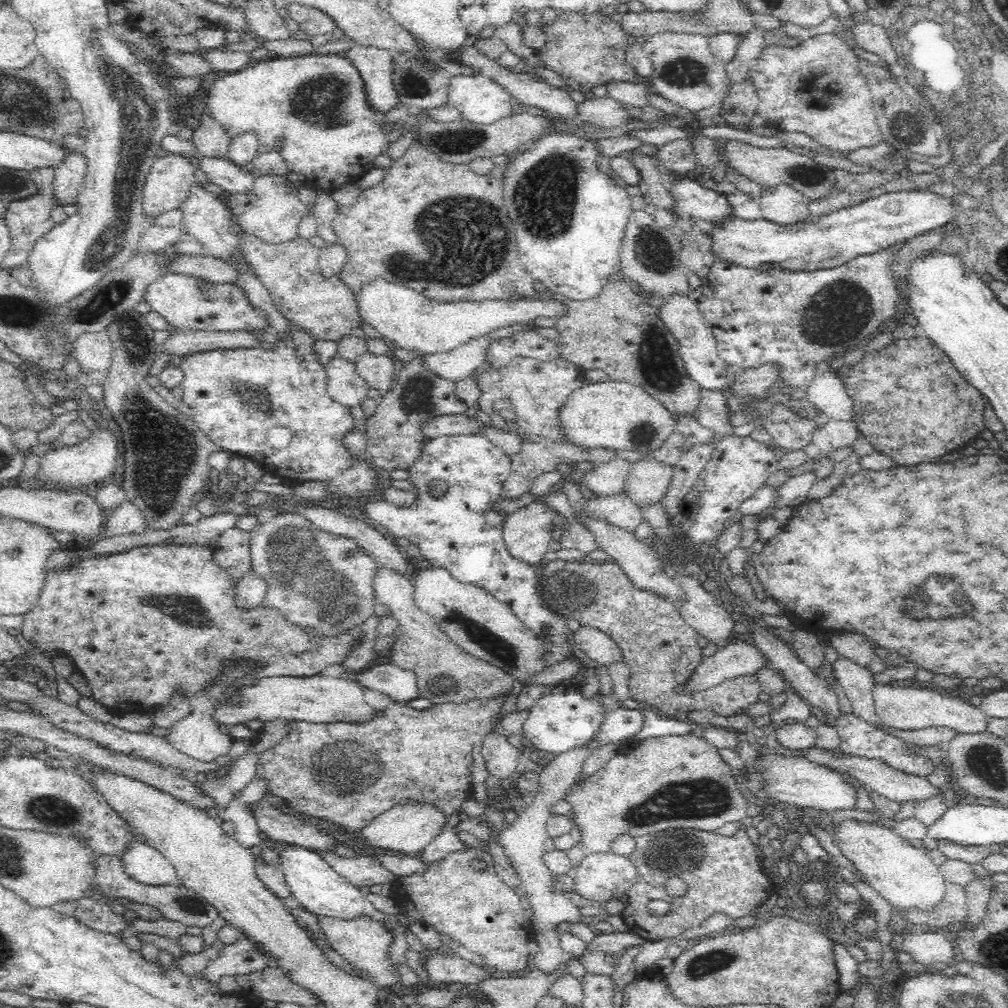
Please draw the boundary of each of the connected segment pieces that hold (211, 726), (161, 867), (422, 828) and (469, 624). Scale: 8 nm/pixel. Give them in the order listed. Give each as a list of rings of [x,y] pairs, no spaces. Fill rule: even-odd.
[[[237,667],[234,673],[230,673],[229,669],[229,672],[219,679],[221,682],[218,683],[217,681],[215,683],[217,684],[216,687],[213,685],[210,689],[206,689],[204,692],[200,692],[200,694],[194,694],[194,696],[189,699],[190,705],[192,705],[192,714],[186,716],[184,720],[176,722],[176,724],[169,729],[169,735],[166,737],[169,744],[174,747],[176,751],[191,757],[194,761],[204,763],[214,762],[216,758],[228,754],[230,748],[233,746],[234,740],[232,740],[230,735],[221,733],[214,723],[214,720],[210,718],[212,718],[213,712],[218,708],[217,698],[221,690],[224,689],[222,684],[226,684],[228,680],[240,678],[242,674],[244,674],[244,669],[240,669],[240,667]]]
[[[145,840],[128,841],[117,854],[125,874],[132,880],[148,886],[172,885],[177,883],[176,869],[162,853]]]
[[[410,799],[392,805],[392,808],[376,816],[368,826],[364,826],[360,830],[360,837],[357,837],[357,842],[374,849],[420,855],[425,846],[442,832],[442,826],[446,822],[444,809],[438,807],[434,801],[414,801],[414,799]]]
[[[422,565],[422,570],[412,576],[412,583],[416,605],[434,620],[452,642],[466,653],[486,660],[511,675],[513,688],[498,714],[504,716],[516,711],[518,695],[532,685],[533,675],[546,668],[541,662],[544,649],[536,635],[516,619],[510,607],[500,603],[480,585],[456,580],[448,569],[440,565]]]

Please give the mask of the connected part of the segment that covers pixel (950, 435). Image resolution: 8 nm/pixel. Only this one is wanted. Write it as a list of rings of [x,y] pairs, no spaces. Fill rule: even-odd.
[[[915,336],[904,340],[894,339],[894,342],[890,342],[890,344],[884,346],[882,350],[864,353],[862,358],[862,360],[858,360],[858,362],[852,364],[852,366],[848,365],[846,371],[842,373],[843,387],[851,398],[853,406],[853,417],[851,420],[856,424],[859,434],[867,438],[876,451],[880,452],[880,454],[884,454],[884,456],[888,456],[894,465],[909,467],[916,466],[916,464],[920,463],[934,462],[938,456],[946,456],[946,454],[950,454],[950,452],[954,452],[954,450],[966,447],[976,438],[979,438],[980,432],[986,428],[983,418],[984,406],[988,403],[986,398],[984,398],[984,395],[982,395],[976,387],[966,382],[962,375],[958,374],[958,370],[956,370],[950,357],[946,356],[946,353],[932,342],[930,337],[924,338]]]

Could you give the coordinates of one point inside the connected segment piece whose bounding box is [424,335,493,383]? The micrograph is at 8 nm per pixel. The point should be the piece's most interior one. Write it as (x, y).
(460, 362)

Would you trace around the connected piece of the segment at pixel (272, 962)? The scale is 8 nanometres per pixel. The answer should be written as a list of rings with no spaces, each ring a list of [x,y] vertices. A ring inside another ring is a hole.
[[[241,932],[242,936],[233,944],[226,945],[216,959],[210,960],[204,968],[208,979],[218,982],[223,975],[238,976],[276,966],[278,959],[264,951],[252,937]]]

